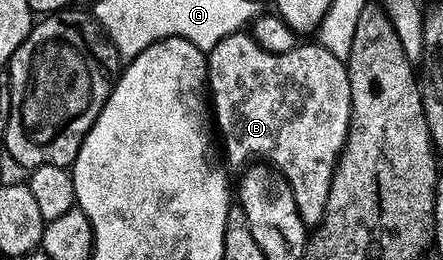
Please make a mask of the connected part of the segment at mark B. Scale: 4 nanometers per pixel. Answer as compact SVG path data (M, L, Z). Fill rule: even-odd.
M240 32L229 36L225 40L221 40L221 44L217 44L217 48L213 48L207 54L207 85L209 87L209 98L213 103L213 122L221 135L221 146L225 151L226 161L232 167L234 167L233 165L244 165L243 167L246 167L248 165L246 162L250 158L264 158L267 161L264 163L270 164L274 169L278 170L293 188L293 196L297 200L299 214L309 228L318 227L327 211L329 192L333 188L333 180L335 178L335 169L339 167L339 158L343 155L343 145L347 142L347 133L351 127L351 108L353 106L353 88L349 84L349 72L347 71L346 61L333 56L333 52L329 52L322 44L314 45L305 46L303 44L288 54L274 55L273 52L267 52L261 44L255 42L250 33Z

